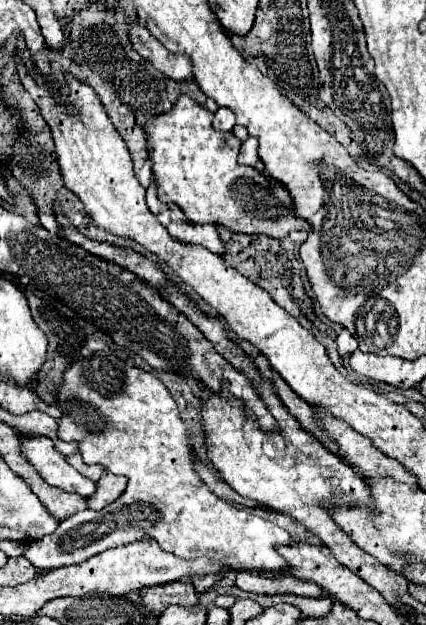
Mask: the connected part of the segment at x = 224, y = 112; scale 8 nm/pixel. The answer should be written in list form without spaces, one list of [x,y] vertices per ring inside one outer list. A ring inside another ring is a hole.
[[[219,107],[215,113],[215,129],[221,131],[231,131],[235,127],[235,113],[231,109]]]

